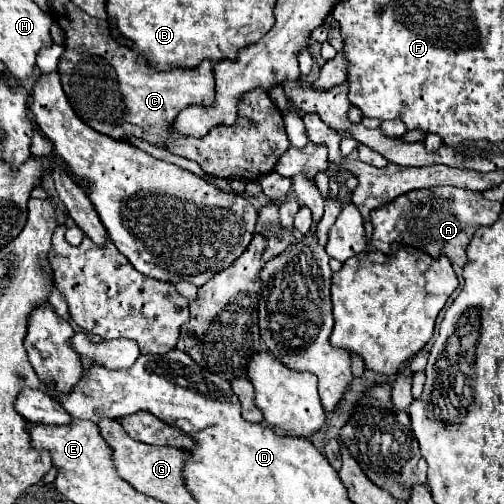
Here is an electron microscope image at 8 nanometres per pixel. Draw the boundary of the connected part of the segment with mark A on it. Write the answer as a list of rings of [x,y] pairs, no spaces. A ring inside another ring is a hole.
[[[454,186],[412,190],[392,200],[390,204],[374,208],[370,212],[372,226],[374,226],[370,244],[374,250],[388,252],[390,244],[398,242],[402,246],[416,248],[434,260],[446,256],[454,266],[464,266],[468,262],[466,246],[470,244],[474,232],[480,226],[496,222],[500,212],[502,212],[502,204],[486,200],[484,194],[478,190],[464,190]]]

